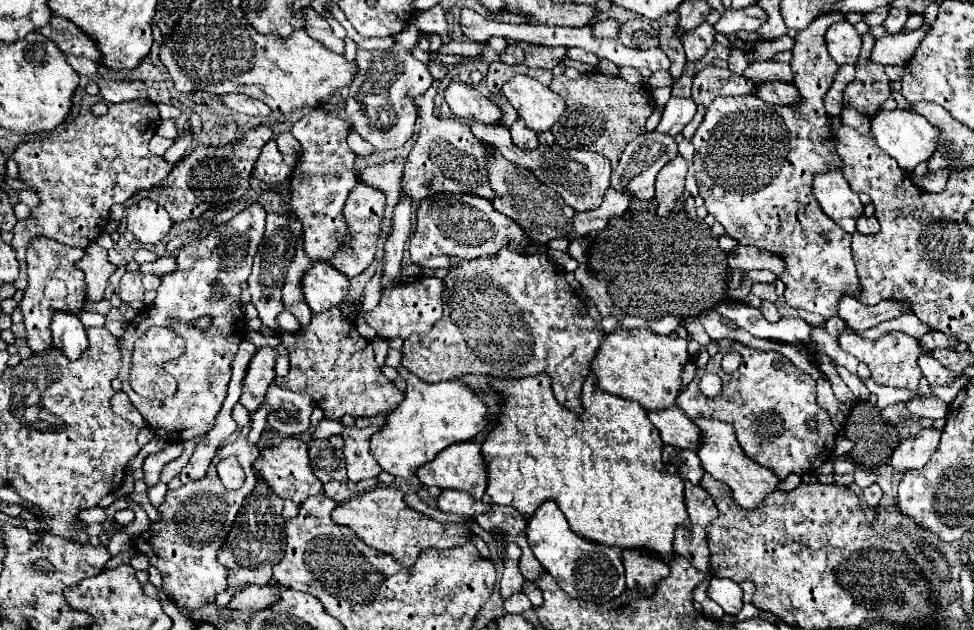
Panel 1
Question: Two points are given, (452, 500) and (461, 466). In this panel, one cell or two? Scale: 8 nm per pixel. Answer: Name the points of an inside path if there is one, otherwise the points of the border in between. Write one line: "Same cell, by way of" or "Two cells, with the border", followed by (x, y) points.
Two cells, with the border (443, 489), (465, 491), (465, 493), (471, 495), (472, 498), (482, 500)

